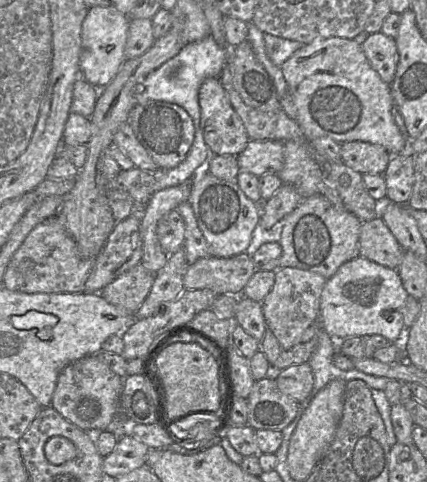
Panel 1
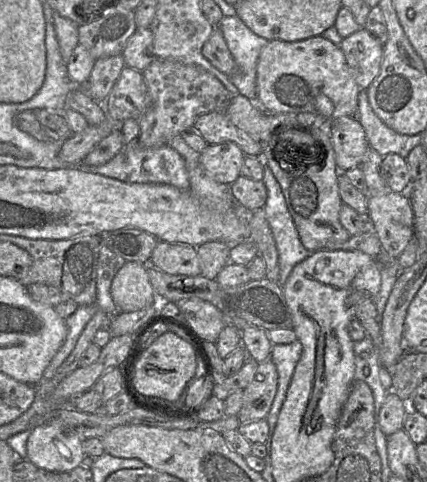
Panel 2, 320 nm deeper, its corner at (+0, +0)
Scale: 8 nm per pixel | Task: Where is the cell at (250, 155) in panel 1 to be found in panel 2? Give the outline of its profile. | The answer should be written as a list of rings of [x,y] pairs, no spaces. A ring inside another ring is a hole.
[[[234,142],[207,145],[200,153],[205,173],[218,183],[231,185],[241,175],[246,155]]]

